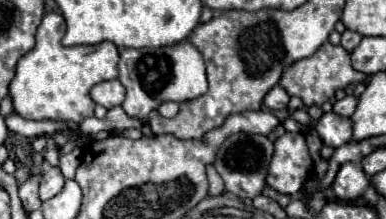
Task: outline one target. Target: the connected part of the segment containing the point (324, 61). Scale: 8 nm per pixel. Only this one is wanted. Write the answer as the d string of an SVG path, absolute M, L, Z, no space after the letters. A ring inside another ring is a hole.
M327 41L311 57L305 57L301 61L291 63L283 71L279 85L283 85L283 89L287 89L289 95L301 97L307 107L311 107L311 105L321 107L327 99L331 99L335 95L337 89L345 89L349 83L359 83L359 81L365 81L365 79L367 77L363 73L359 73L351 67L351 59L349 59L347 51L341 45L333 45L333 43Z

